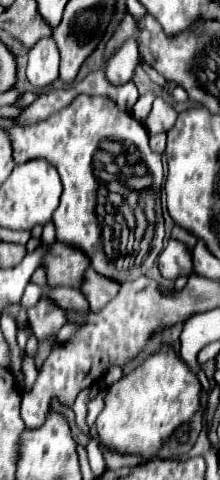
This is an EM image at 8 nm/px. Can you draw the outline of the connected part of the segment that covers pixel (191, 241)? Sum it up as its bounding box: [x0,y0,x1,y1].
[171,225,197,251]

